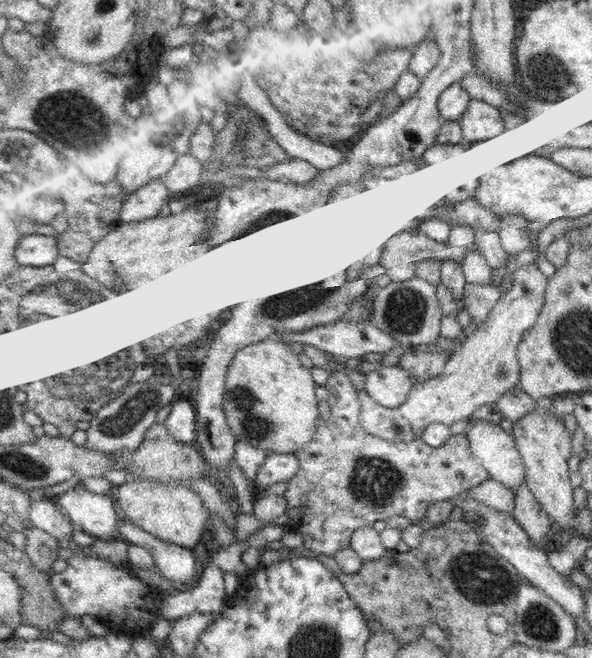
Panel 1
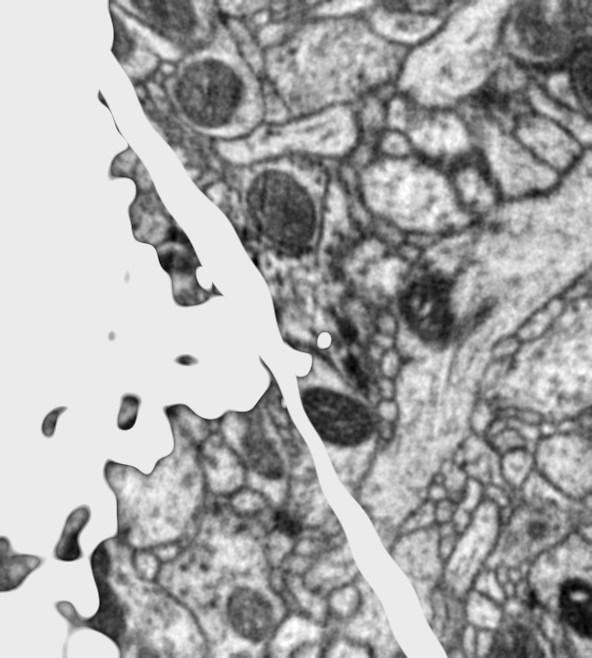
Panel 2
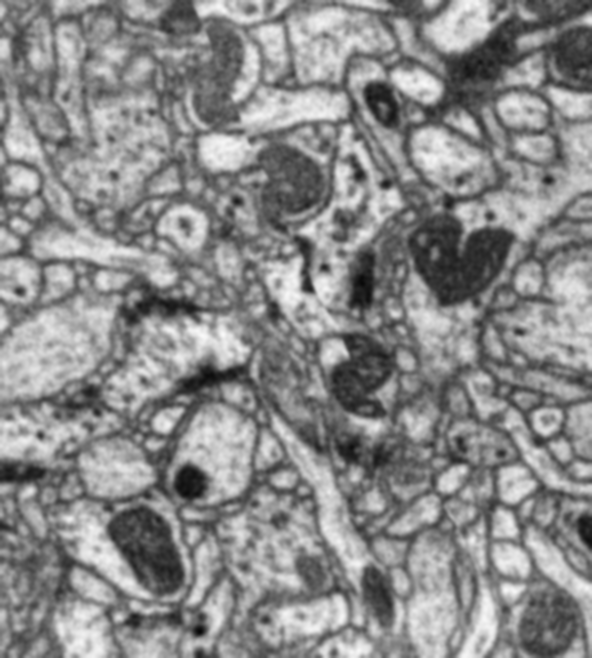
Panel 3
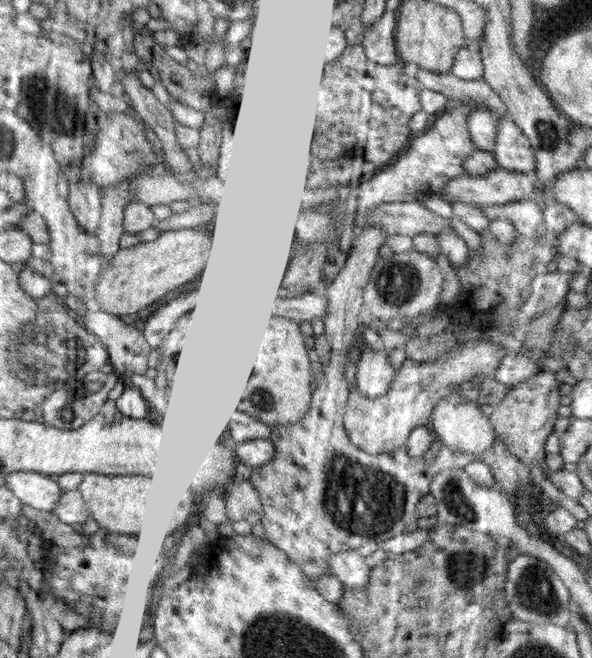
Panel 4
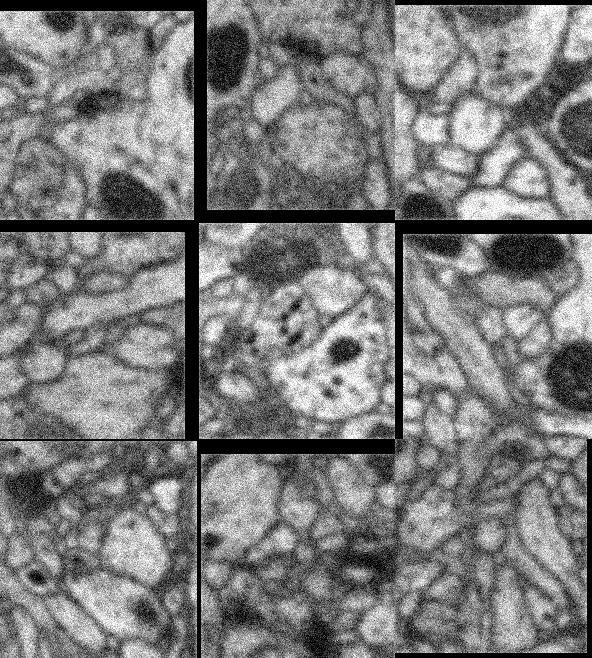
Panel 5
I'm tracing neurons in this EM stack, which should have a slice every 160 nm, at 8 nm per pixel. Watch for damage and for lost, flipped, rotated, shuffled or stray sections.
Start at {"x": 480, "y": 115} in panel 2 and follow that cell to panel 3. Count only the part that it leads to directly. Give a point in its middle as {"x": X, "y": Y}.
{"x": 542, "y": 149}

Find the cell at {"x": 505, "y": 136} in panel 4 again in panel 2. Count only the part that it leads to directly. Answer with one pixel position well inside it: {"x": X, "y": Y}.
{"x": 547, "y": 142}

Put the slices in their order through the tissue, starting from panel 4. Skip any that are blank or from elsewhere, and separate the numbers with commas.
4, 1, 5, 3, 2

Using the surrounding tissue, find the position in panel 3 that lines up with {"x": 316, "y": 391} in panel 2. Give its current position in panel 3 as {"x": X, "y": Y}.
{"x": 336, "y": 362}

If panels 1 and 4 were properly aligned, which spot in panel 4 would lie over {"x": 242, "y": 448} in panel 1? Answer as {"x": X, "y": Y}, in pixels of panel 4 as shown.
{"x": 234, "y": 426}

